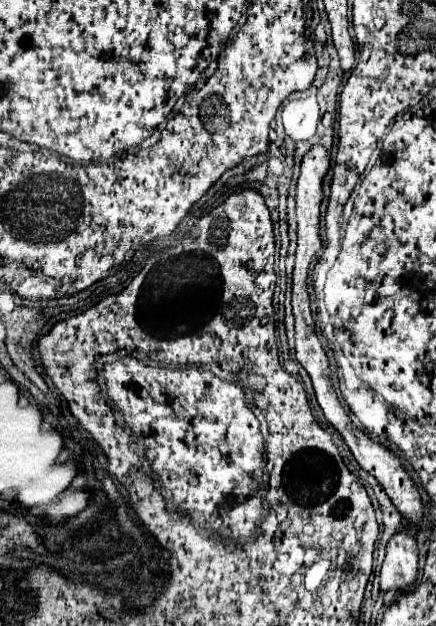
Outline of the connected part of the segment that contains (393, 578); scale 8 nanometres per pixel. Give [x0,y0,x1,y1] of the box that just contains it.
[381,530,417,592]

